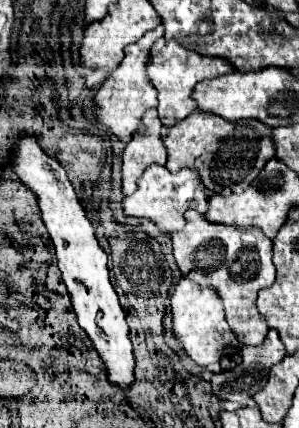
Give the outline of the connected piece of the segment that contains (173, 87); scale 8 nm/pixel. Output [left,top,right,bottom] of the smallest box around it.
[147,41,235,125]

